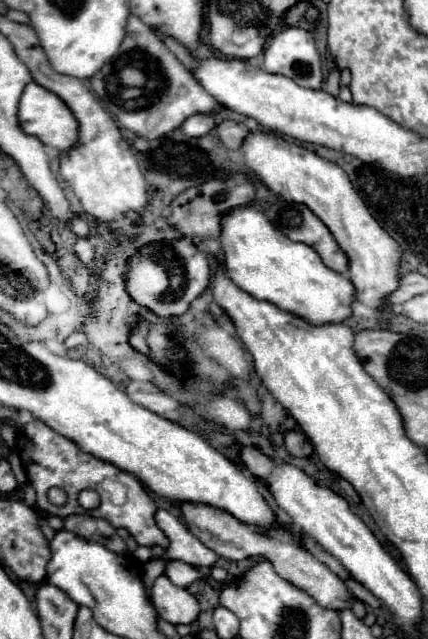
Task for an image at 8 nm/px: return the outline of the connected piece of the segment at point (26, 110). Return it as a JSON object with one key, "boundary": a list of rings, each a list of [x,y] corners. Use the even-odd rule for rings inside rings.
{"boundary":[[[29,82],[23,90],[23,96],[21,96],[21,102],[19,102],[19,122],[21,122],[21,128],[27,134],[41,138],[47,146],[53,146],[57,150],[67,152],[77,144],[79,126],[77,126],[73,112],[69,110],[69,106],[65,106],[65,102],[57,94],[45,90],[37,82]]]}

